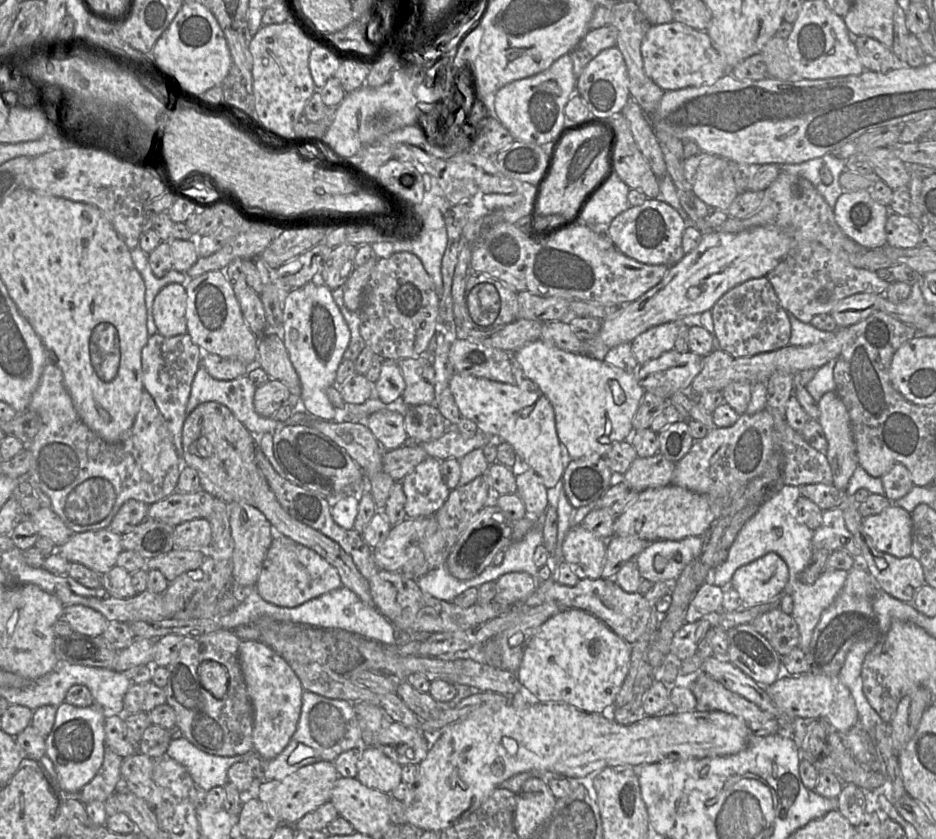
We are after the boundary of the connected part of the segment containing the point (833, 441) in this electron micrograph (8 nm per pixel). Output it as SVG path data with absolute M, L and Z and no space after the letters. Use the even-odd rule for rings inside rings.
M835 391L825 393L818 401L818 422L828 447L825 452L833 474L833 486L846 491L858 464L856 445L849 413Z

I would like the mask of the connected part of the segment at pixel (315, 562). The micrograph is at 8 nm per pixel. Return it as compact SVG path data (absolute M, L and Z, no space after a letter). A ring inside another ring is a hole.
M275 534L255 584L260 597L276 606L293 608L341 587L338 571L315 551Z

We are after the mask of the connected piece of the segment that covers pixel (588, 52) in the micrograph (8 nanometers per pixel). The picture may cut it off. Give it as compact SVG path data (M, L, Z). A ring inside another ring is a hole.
M604 26L588 31L579 44L570 52L573 73L576 79L587 64L601 51L616 46L617 33L613 27Z

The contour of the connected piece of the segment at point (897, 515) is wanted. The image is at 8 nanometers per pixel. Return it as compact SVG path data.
M891 504L879 514L863 518L862 526L874 546L881 552L905 558L912 552L912 516Z

